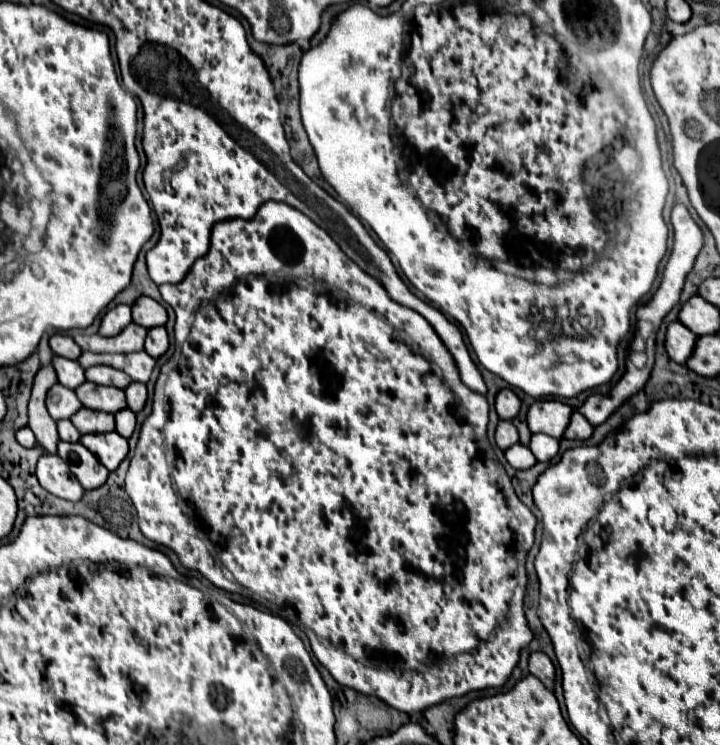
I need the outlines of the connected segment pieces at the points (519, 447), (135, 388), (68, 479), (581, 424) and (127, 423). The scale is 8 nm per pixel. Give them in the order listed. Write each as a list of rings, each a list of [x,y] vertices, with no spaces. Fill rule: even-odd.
[[[516,443],[514,447],[506,449],[506,459],[514,469],[530,469],[532,465],[536,465],[536,457],[522,443]]]
[[[130,383],[126,387],[126,401],[128,401],[128,407],[134,413],[138,413],[146,403],[146,385],[144,383]]]
[[[44,453],[38,459],[38,467],[36,467],[36,475],[40,485],[66,501],[80,501],[84,495],[82,485],[74,479],[74,475],[70,473],[70,469],[64,465],[64,461],[58,455],[48,455]]]
[[[574,411],[572,413],[572,421],[570,421],[564,437],[566,439],[582,439],[584,441],[584,439],[588,439],[592,435],[592,431],[594,431],[594,427],[590,425],[590,421],[582,413]]]
[[[126,407],[122,411],[118,411],[116,415],[116,431],[122,435],[122,437],[130,437],[134,433],[134,427],[136,427],[136,415]]]

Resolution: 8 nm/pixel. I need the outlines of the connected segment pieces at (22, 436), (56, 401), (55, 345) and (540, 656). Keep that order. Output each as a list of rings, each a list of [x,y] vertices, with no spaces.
[[[30,427],[18,429],[16,439],[18,439],[18,443],[20,443],[22,447],[34,447],[34,445],[36,445],[36,437],[34,437],[34,433],[30,431]]]
[[[56,383],[46,395],[46,407],[52,419],[58,421],[58,419],[70,419],[82,407],[82,403],[78,401],[74,391]]]
[[[52,335],[50,337],[50,347],[52,347],[52,351],[56,353],[56,355],[60,355],[60,357],[66,357],[66,359],[78,359],[80,357],[80,347],[76,345],[76,341],[72,339],[72,337],[68,337],[68,335]]]
[[[532,653],[530,655],[530,673],[538,677],[550,691],[554,689],[554,679],[556,679],[556,667],[554,663],[544,655],[544,653]]]

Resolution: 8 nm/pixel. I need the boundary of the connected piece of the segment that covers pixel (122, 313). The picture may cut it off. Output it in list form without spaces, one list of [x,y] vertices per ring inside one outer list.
[[[116,305],[114,309],[110,309],[110,311],[104,315],[98,333],[100,333],[100,335],[106,335],[106,337],[118,335],[130,321],[132,321],[132,317],[130,317],[130,307],[128,307],[128,305]]]

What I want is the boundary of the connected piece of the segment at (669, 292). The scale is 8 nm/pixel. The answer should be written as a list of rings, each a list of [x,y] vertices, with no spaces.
[[[676,203],[674,209],[672,209],[672,227],[674,227],[674,249],[672,249],[672,255],[668,259],[668,265],[664,269],[664,279],[658,287],[658,291],[654,293],[654,297],[636,311],[636,317],[638,321],[640,319],[648,319],[654,323],[654,327],[658,327],[662,323],[662,319],[666,317],[666,313],[680,301],[680,293],[682,293],[682,287],[684,287],[684,281],[686,281],[686,275],[690,273],[690,269],[694,267],[694,261],[704,245],[704,233],[702,229],[698,227],[698,223],[692,219],[690,211],[686,209],[684,203]]]

